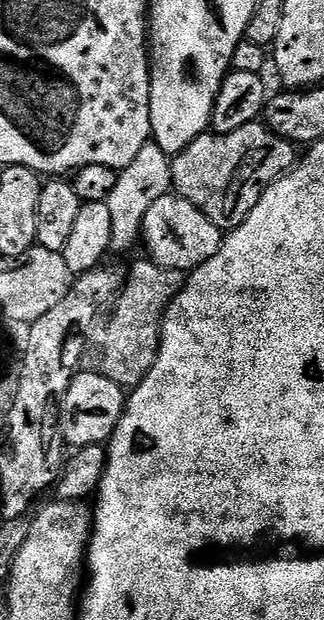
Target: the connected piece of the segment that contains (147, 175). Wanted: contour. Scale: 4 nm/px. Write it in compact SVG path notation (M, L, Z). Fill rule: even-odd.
M154 141L143 147L138 157L117 174L114 189L106 200L110 215L113 218L113 232L110 239L111 256L128 252L141 238L145 215L148 214L154 202L171 192L172 164L171 158Z

